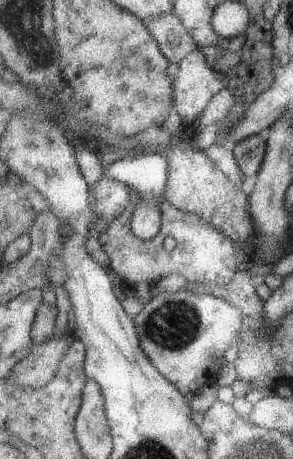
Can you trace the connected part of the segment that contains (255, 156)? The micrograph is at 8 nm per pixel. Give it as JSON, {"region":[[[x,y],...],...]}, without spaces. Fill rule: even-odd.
{"region":[[[261,132],[242,140],[234,148],[234,154],[242,174],[248,177],[259,175],[267,157],[268,140],[267,134]]]}

